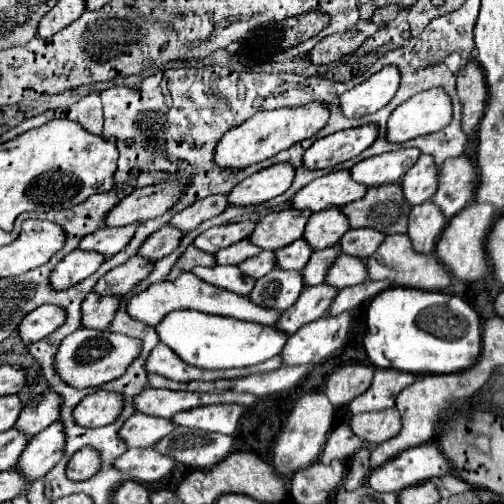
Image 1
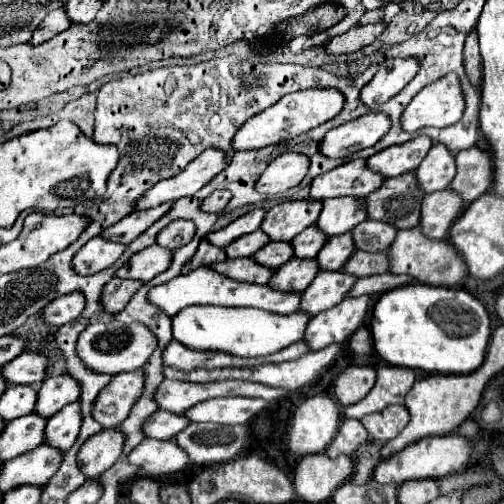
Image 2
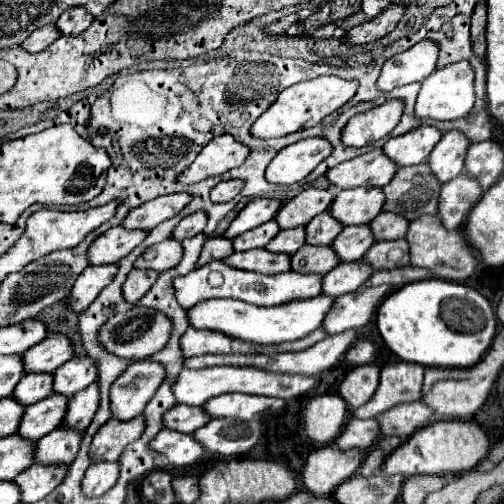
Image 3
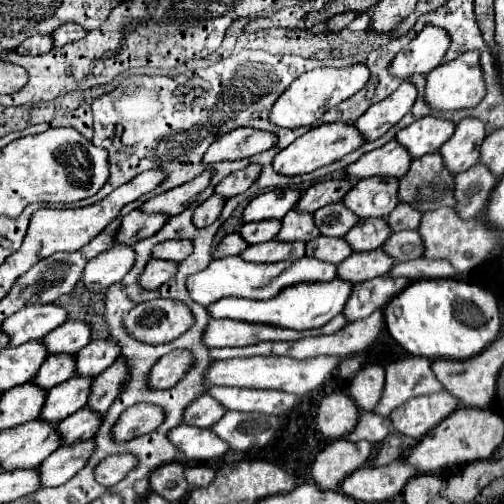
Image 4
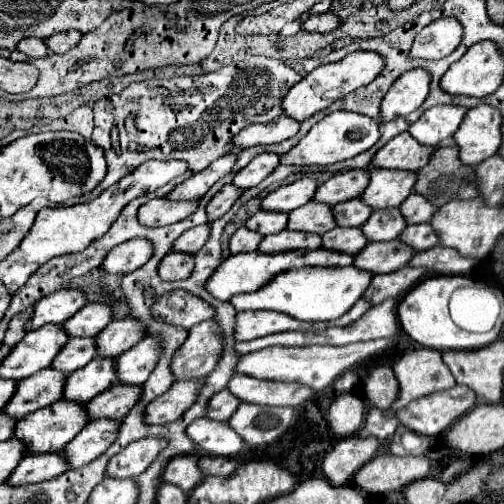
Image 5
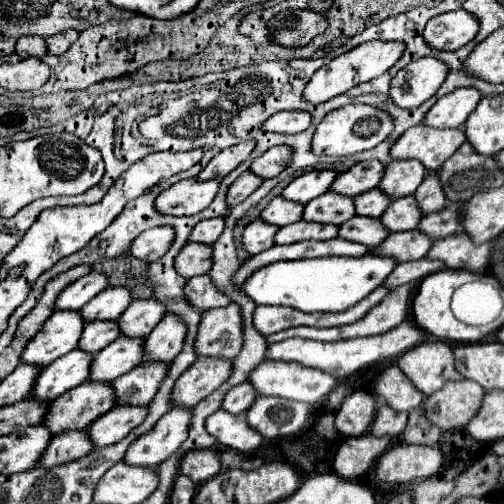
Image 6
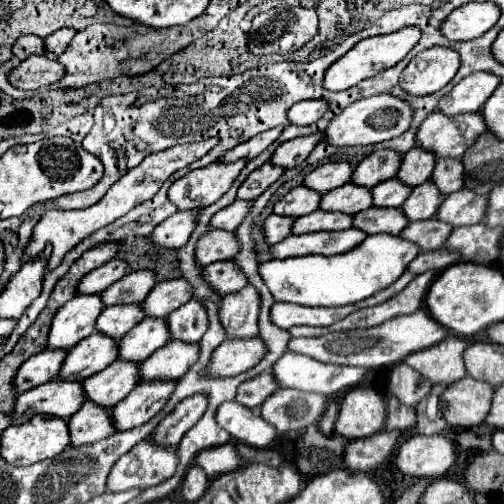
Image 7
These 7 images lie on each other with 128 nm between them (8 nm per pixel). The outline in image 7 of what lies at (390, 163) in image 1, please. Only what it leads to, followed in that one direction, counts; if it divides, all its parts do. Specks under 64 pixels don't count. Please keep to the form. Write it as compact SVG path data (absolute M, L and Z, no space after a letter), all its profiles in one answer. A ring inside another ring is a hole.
M488 72L470 74L464 80L460 80L446 96L440 98L438 112L444 112L446 116L478 112L498 84L500 78L496 78L494 74Z

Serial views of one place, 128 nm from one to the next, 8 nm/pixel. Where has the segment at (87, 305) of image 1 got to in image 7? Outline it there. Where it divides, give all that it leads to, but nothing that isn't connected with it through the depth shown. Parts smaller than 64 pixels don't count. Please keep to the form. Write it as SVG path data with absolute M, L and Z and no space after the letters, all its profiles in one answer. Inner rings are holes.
M210 230L196 242L196 266L204 268L216 260L232 260L238 252L234 232Z

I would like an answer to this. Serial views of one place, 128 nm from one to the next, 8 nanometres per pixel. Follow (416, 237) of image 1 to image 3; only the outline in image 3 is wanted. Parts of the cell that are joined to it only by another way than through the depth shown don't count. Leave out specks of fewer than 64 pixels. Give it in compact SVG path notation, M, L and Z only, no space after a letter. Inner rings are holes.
M456 176L442 184L438 198L438 216L448 230L456 230L464 224L472 206L482 198L482 188L474 178Z

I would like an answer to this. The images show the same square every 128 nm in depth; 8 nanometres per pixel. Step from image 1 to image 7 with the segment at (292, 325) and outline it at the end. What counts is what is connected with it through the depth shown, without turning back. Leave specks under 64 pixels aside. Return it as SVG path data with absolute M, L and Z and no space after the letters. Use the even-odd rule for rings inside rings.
M430 218L430 220L420 220L420 222L408 224L400 232L400 238L408 240L412 244L418 244L422 252L428 252L428 250L442 248L442 244L448 238L450 230L452 230L450 224L442 224L434 218Z

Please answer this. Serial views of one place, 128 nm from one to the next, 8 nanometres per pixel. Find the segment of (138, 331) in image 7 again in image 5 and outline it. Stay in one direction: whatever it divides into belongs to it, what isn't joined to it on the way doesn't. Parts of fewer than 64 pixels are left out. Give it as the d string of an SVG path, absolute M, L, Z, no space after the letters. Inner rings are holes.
M94 358L84 368L78 368L66 378L62 398L76 404L86 404L100 392L108 390L114 380L114 358Z

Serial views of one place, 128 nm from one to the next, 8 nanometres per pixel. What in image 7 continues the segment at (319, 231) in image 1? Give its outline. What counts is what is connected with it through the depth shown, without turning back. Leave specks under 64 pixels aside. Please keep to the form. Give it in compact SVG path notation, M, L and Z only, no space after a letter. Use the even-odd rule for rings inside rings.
M412 148L402 156L402 164L398 168L396 178L402 184L408 184L410 188L420 186L430 178L434 164L436 164L436 158L432 154L424 152L422 148Z

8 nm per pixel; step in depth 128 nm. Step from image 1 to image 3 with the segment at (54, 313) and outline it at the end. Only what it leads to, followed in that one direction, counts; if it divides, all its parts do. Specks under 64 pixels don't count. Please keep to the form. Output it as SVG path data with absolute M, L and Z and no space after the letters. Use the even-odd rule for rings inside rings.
M116 264L108 266L88 266L76 280L70 296L66 298L66 306L80 314L84 312L92 300L100 294L100 288L108 286L116 274Z

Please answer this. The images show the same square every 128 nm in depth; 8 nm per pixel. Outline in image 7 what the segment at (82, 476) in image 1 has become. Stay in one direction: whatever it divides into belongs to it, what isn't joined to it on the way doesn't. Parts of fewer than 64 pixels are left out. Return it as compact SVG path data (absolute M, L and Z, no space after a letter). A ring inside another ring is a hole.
M258 338L224 340L210 356L208 374L214 378L230 378L256 366L264 356L264 344Z

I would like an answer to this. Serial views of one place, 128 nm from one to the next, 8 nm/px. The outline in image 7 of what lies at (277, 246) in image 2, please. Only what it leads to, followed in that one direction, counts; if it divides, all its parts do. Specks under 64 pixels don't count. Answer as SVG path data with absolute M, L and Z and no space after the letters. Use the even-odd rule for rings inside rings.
M344 184L336 190L330 190L322 194L318 210L324 212L344 212L344 214L356 214L372 206L372 196L368 188L354 186L354 184Z

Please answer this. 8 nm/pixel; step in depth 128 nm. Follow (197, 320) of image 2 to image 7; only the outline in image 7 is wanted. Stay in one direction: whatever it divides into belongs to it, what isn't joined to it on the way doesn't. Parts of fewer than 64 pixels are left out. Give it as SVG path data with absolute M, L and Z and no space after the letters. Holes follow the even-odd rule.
M368 236L354 252L340 256L304 256L292 260L270 260L260 264L258 274L276 302L300 306L346 306L356 304L388 288L416 258L420 248L400 236Z

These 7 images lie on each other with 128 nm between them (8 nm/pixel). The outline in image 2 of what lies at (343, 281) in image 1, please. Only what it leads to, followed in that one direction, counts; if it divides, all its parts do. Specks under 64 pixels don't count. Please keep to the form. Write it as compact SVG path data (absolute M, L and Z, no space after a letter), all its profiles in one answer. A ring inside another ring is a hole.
M356 250L344 264L342 272L350 272L356 278L364 278L364 276L372 276L372 274L382 274L388 270L388 260L384 252L376 252L376 254L368 254L362 250Z

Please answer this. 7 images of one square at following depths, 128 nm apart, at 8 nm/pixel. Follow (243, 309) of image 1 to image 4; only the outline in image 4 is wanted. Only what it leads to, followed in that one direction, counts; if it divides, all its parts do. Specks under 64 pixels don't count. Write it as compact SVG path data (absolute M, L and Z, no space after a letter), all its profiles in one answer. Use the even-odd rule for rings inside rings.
M230 256L230 258L212 260L208 268L192 274L186 280L186 288L194 302L208 306L226 296L248 298L248 300L270 300L276 298L276 294L288 286L296 286L300 282L328 282L334 280L334 276L336 276L334 264L320 262L308 256L300 260L284 260L278 264L252 264L252 262L244 262L240 256Z

